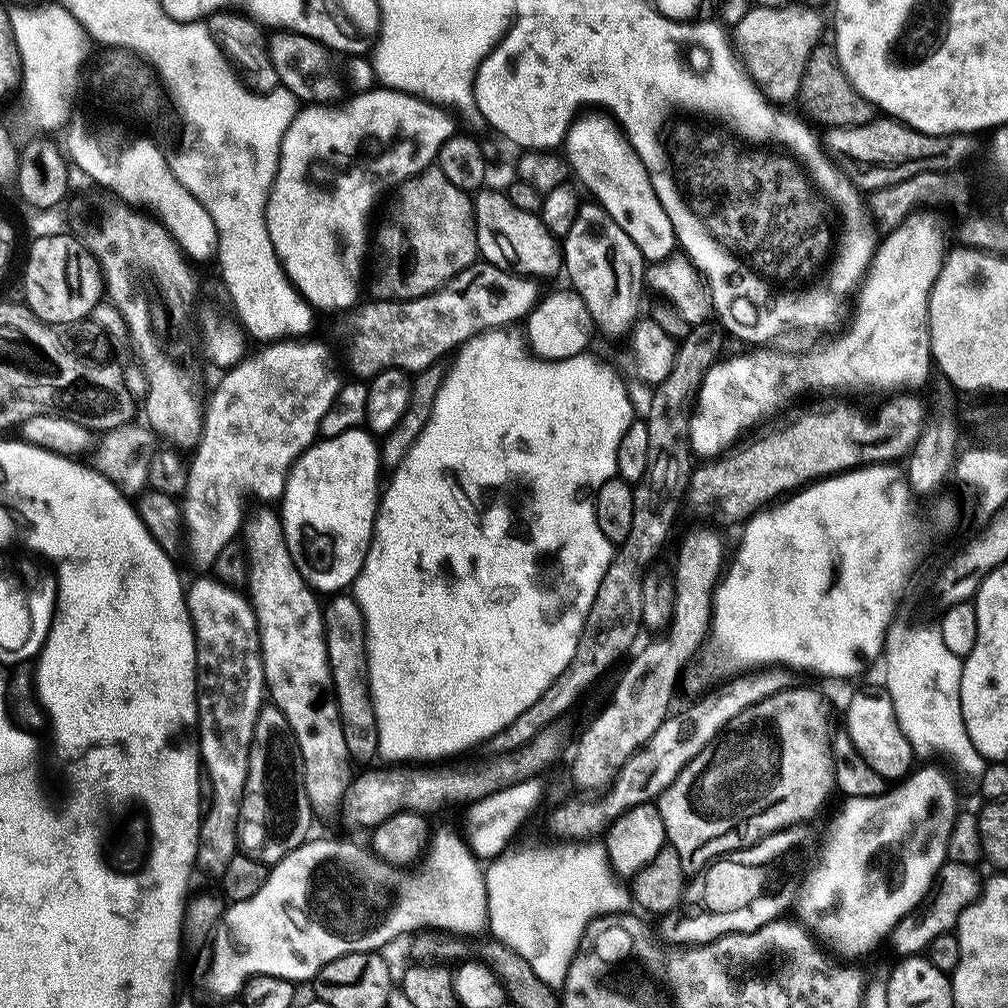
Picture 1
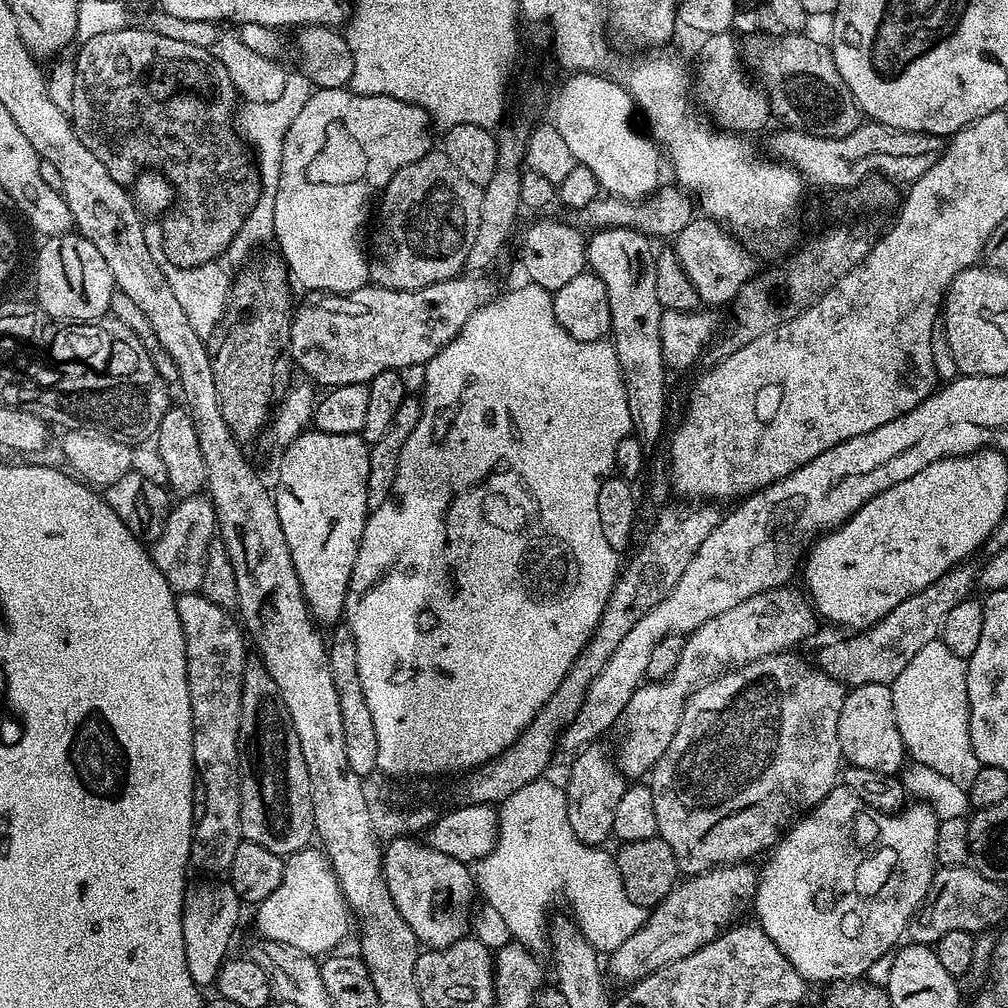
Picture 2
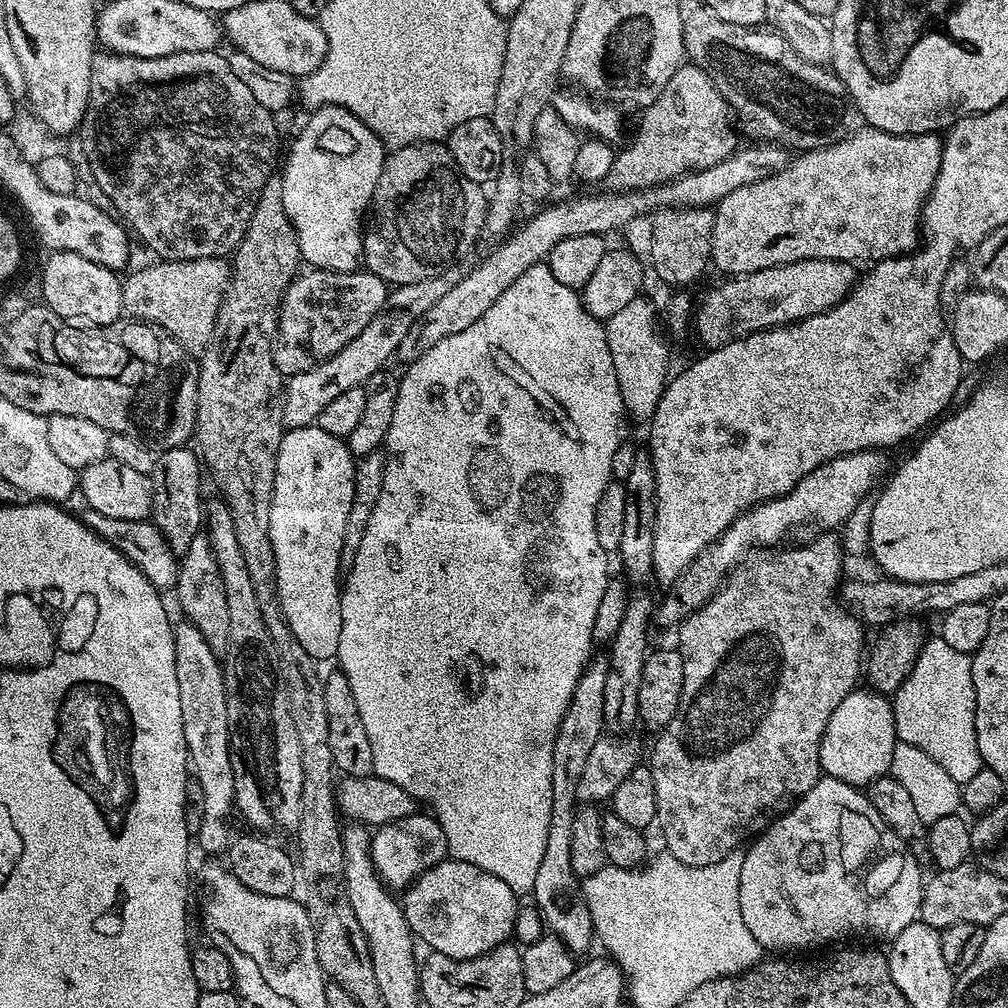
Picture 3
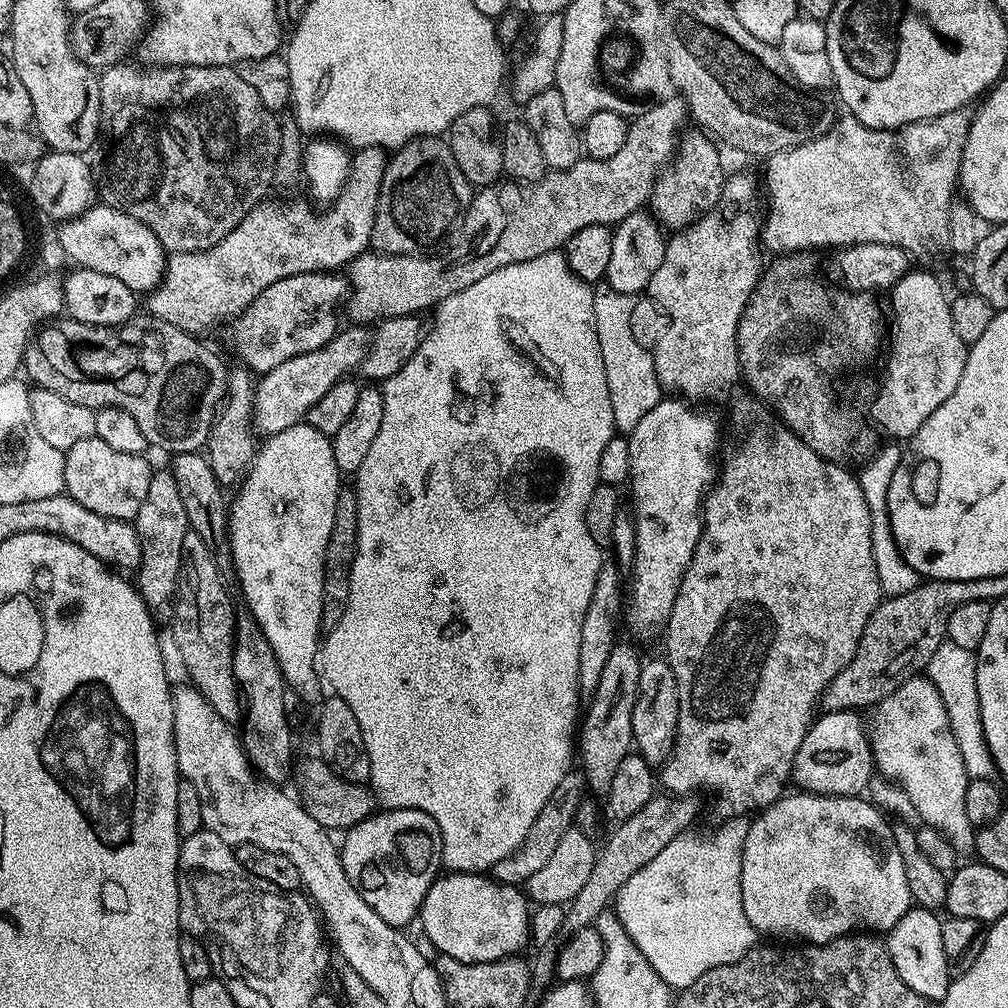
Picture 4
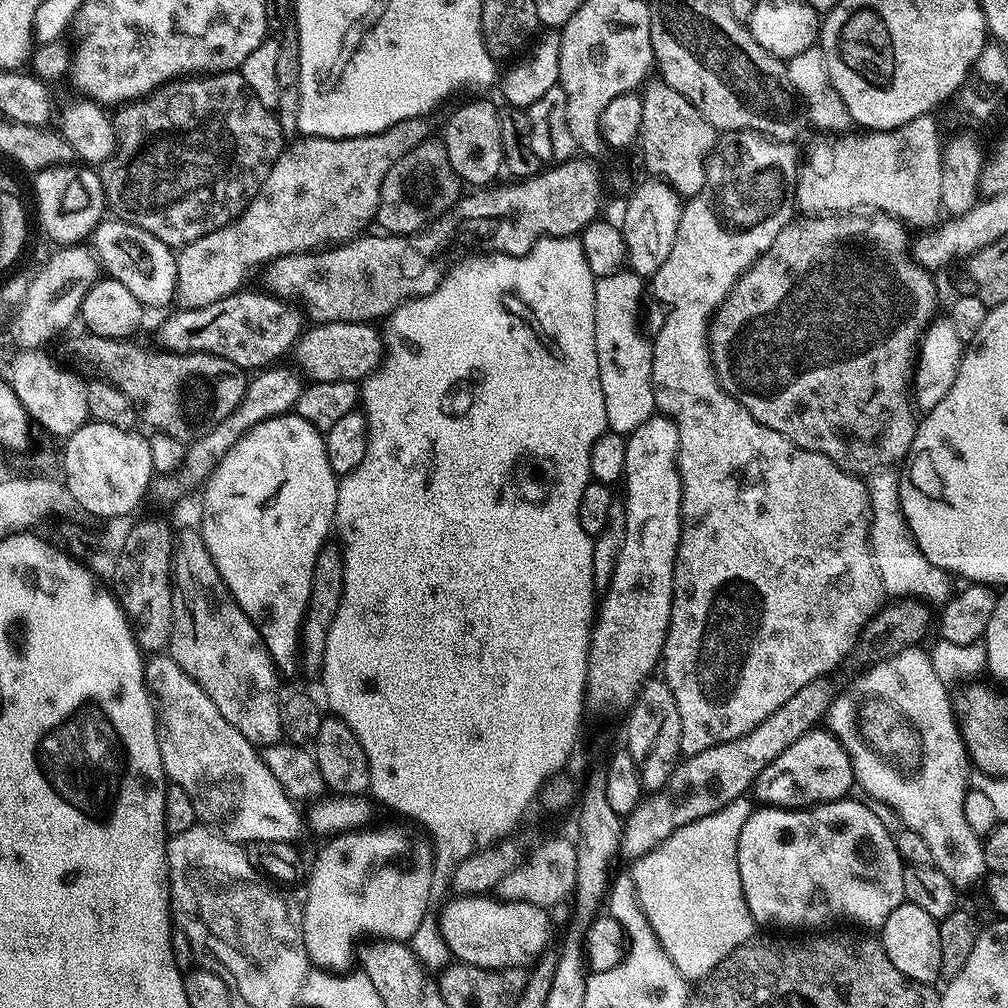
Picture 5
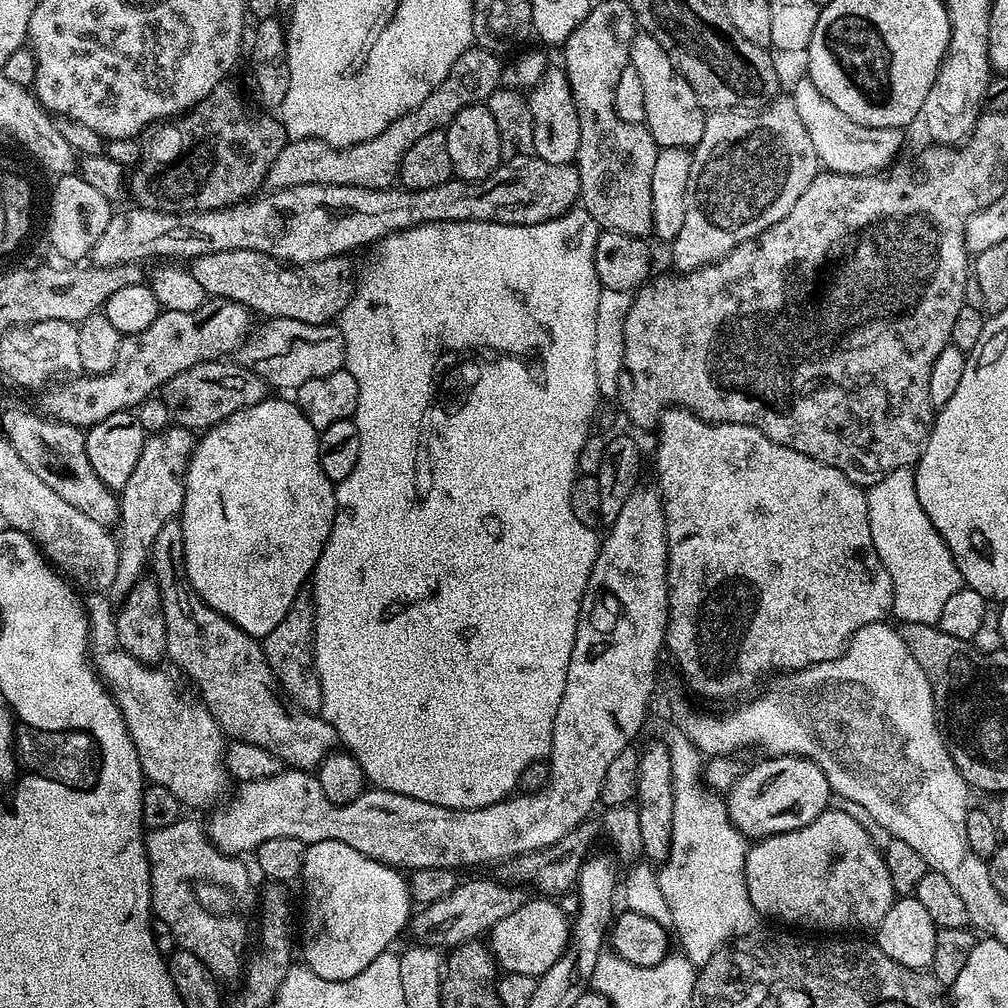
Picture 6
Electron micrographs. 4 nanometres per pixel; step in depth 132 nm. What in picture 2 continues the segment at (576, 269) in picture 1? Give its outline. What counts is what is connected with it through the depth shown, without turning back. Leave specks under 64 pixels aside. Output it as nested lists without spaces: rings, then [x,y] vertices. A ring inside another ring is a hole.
[[[602,228],[593,231],[587,241],[587,267],[598,278],[602,278],[610,302],[610,339],[622,370],[632,432],[646,450],[652,450],[664,432],[664,418],[668,414],[669,376],[659,333],[662,309],[656,285],[657,253],[652,252],[653,241],[632,228]]]

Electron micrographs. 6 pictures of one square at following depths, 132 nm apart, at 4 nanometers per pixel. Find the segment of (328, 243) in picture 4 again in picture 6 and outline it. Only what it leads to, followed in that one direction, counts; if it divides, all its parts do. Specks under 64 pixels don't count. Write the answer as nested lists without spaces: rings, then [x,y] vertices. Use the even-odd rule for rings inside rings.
[[[479,46],[467,48],[458,58],[458,62],[454,62],[447,78],[421,104],[414,106],[414,110],[402,114],[402,118],[394,118],[394,122],[390,122],[390,126],[386,126],[386,130],[382,130],[382,134],[378,134],[366,142],[358,142],[348,148],[336,148],[332,144],[314,138],[289,139],[288,143],[282,146],[282,150],[278,150],[278,158],[274,158],[274,166],[270,166],[266,181],[267,187],[272,190],[303,184],[341,184],[342,186],[382,189],[393,187],[400,175],[400,163],[406,150],[410,150],[410,146],[414,146],[414,142],[418,142],[418,138],[426,138],[426,134],[447,128],[454,118],[454,114],[458,114],[458,110],[462,110],[468,104],[485,103],[488,95],[501,87],[502,61],[500,62],[500,60],[501,57],[497,53],[489,52],[486,48]]]

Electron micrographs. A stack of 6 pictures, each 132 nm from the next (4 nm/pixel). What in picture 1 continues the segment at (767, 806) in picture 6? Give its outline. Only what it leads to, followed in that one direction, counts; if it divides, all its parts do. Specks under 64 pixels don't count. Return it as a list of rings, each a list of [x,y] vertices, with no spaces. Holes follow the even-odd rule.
[[[887,691],[860,692],[848,704],[848,725],[846,731],[854,742],[858,754],[882,774],[889,782],[899,782],[913,771],[914,753],[906,734],[902,734],[902,726],[898,726],[896,711]]]

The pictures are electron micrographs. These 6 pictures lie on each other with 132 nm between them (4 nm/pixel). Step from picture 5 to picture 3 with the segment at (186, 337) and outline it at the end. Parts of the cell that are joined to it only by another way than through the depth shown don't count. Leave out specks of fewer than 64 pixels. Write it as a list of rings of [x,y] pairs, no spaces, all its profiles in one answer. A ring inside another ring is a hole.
[[[304,271],[295,277],[280,297],[272,354],[277,370],[284,378],[338,354],[347,343],[362,334],[362,330],[366,330],[373,318],[385,311],[388,303],[389,285],[373,272]]]

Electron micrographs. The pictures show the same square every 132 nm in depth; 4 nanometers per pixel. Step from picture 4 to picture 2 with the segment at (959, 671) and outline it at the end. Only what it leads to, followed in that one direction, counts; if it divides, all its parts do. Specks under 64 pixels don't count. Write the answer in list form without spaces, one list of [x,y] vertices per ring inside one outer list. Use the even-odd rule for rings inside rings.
[[[939,639],[922,646],[922,650],[910,658],[910,666],[906,666],[890,685],[894,718],[907,755],[915,763],[936,770],[965,789],[974,782],[974,774],[982,767],[970,742],[967,677],[965,657],[956,656]]]

